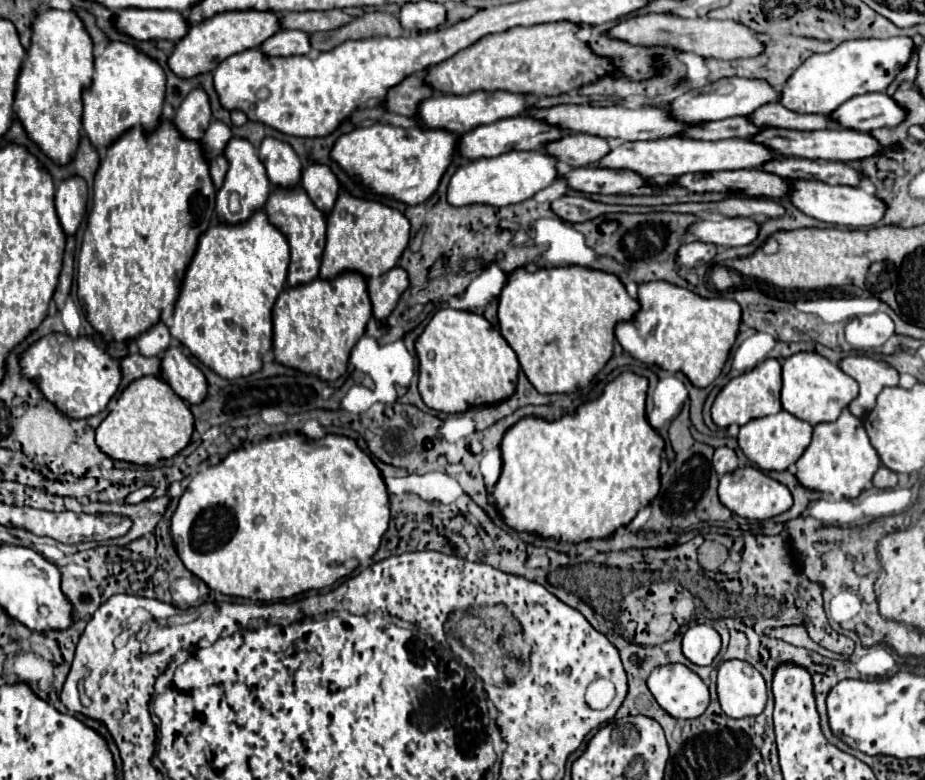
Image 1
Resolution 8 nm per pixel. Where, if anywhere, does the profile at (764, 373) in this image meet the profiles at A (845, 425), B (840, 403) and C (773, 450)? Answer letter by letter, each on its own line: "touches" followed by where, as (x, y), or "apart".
A: apart
B: touches (781, 387)
C: touches (762, 417)

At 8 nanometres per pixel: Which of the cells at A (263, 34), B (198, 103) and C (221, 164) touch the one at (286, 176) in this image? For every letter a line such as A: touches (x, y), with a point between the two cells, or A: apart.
A: apart
B: apart
C: apart

